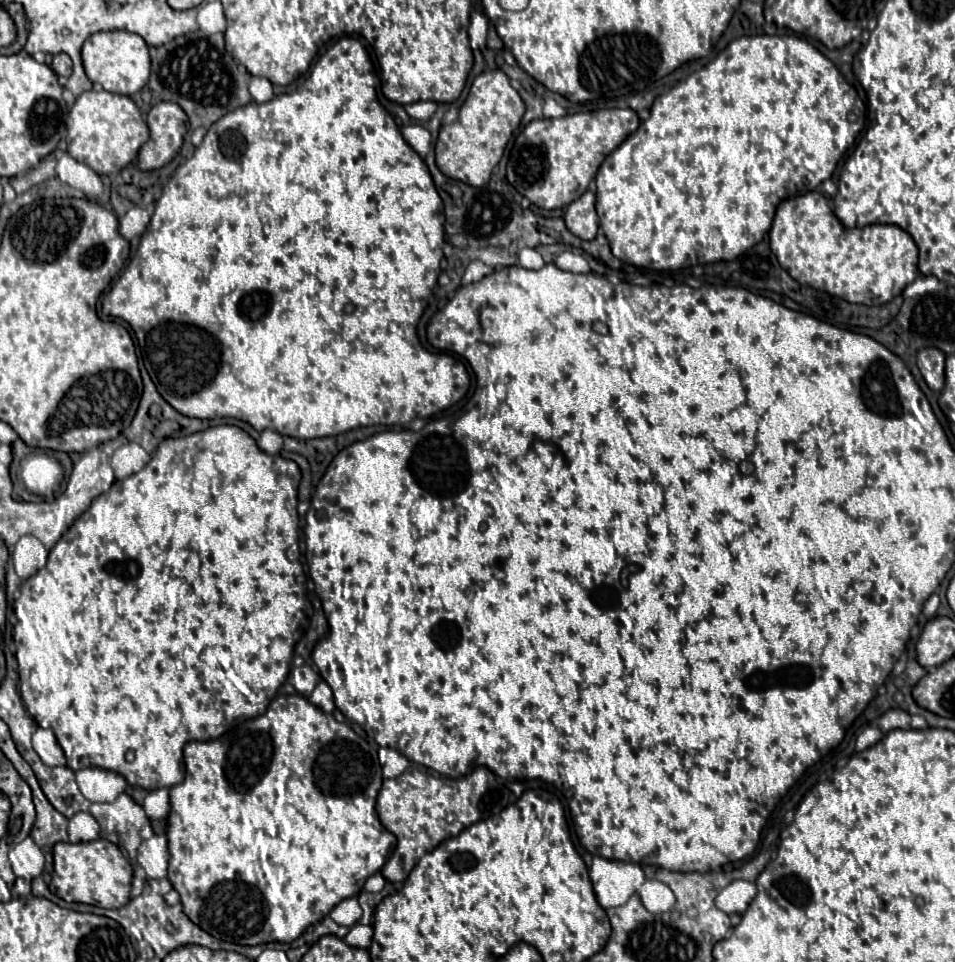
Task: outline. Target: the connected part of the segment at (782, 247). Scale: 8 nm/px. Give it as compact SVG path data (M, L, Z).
M819 191L781 201L771 227L771 251L779 265L799 283L841 297L849 303L883 305L901 295L919 277L917 245L897 225L867 225L847 229Z

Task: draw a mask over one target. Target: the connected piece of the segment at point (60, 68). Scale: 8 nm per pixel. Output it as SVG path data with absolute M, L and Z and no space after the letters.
M59 53L59 55L55 55L51 67L53 67L53 71L55 71L59 77L69 77L71 71L73 71L73 63L71 63L71 59L69 59L67 53Z

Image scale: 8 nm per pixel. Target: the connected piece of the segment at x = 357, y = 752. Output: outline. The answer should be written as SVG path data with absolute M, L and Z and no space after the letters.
M279 693L267 707L267 711L255 719L249 719L231 731L213 741L191 741L185 745L185 779L183 783L169 789L169 819L165 835L169 839L169 881L175 891L181 895L183 913L199 925L203 931L221 941L233 941L239 945L259 945L259 943L291 943L295 941L309 925L317 923L329 911L347 897L355 897L365 881L381 871L381 867L391 857L397 839L387 831L375 811L375 797L381 789L383 775L377 759L377 749L371 747L363 737L359 737L349 725L335 721L333 715L323 713L319 707L309 703L303 695Z

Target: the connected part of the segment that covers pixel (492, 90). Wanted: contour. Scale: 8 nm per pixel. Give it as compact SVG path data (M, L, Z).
M499 69L483 71L475 77L467 99L459 109L459 119L451 125L443 125L439 131L435 145L437 167L445 175L469 183L471 187L483 187L489 181L493 167L499 163L507 141L519 127L523 113L523 99L509 85L509 77Z

